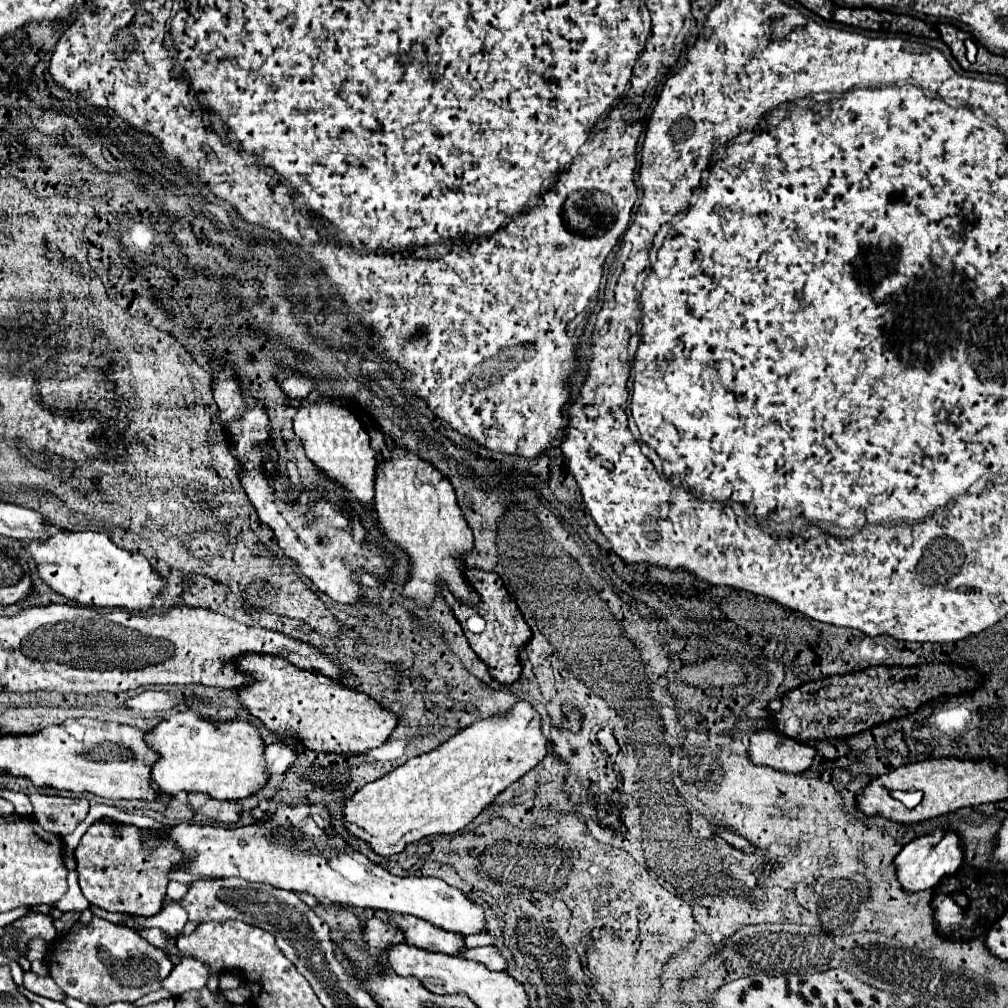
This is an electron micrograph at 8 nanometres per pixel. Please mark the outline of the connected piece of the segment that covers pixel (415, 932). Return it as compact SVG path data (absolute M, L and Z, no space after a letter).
M392 914L390 924L396 924L396 928L404 934L404 942L428 950L428 952L442 952L442 954L460 954L464 950L464 940L460 934L452 934L448 930L440 930L420 918L404 916L404 914Z

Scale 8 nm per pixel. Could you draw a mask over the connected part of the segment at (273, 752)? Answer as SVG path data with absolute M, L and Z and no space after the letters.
M272 744L264 750L266 754L266 770L270 776L284 774L284 770L296 760L294 744Z

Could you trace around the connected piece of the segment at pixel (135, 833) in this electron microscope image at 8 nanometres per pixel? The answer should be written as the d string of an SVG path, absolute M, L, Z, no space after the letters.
M94 822L88 832L82 836L78 848L76 848L76 870L78 870L78 880L80 880L80 888L82 894L88 898L90 904L96 904L108 912L130 912L130 914L138 914L138 916L154 916L160 912L162 906L162 898L166 894L166 884L168 878L166 874L170 870L174 870L176 864L182 864L182 854L168 842L168 840L160 840L156 844L156 848L152 852L144 850L140 844L140 830L136 826L120 826L120 836L114 836L114 830L110 828L108 822Z

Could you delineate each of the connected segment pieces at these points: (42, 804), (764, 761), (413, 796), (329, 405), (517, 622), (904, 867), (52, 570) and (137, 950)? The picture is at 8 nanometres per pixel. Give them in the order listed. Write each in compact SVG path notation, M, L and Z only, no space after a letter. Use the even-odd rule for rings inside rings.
M32 794L30 802L34 806L34 818L40 826L48 832L58 836L70 834L88 814L88 800L86 798L62 798L62 796L44 796ZM50 822L58 828L50 828Z
M764 728L752 734L748 758L758 766L770 766L778 772L800 774L810 768L814 748L806 742L796 742L794 738L774 734L772 730Z
M522 700L508 718L480 720L436 750L366 784L344 806L346 826L380 856L396 854L406 844L426 836L454 834L488 808L502 790L532 770L544 758L546 742L540 732L540 714Z
M278 372L278 380L282 390L290 398L300 398L302 404L298 406L298 414L294 418L294 432L302 440L302 446L306 450L306 456L314 462L314 466L322 472L324 478L336 482L338 486L344 486L346 492L350 492L364 510L370 514L374 510L374 478L376 478L376 452L370 446L370 436L356 418L356 414L342 404L334 404L326 398L320 400L308 400L308 394L312 392L314 382L310 378L304 378L294 372Z
M466 570L466 580L474 586L474 590L482 596L482 602L478 606L464 606L460 602L452 604L452 612L454 616L466 624L466 620L470 618L470 614L480 614L486 620L486 628L480 634L472 634L468 630L464 630L470 648L480 656L480 660L488 666L488 672L494 680L498 680L500 684L514 684L520 680L522 676L522 662L520 662L520 654L524 650L524 646L532 640L532 630L528 628L528 624L524 622L514 598L508 594L502 578L494 572L482 572L482 570Z
M936 830L930 836L922 836L912 840L910 844L906 844L900 854L894 858L894 866L896 866L896 878L900 882L900 888L906 894L914 894L926 888L934 888L944 876L950 876L958 870L958 866L962 864L962 848L960 848L960 838L954 832L940 832Z
M52 532L46 540L22 542L22 548L32 556L38 568L38 578L50 586L56 594L74 600L82 606L92 608L126 608L126 610L148 610L152 606L152 598L164 588L162 578L152 570L150 562L138 554L118 548L106 534L102 532Z
M94 918L88 926L76 926L66 936L56 938L56 946L46 954L52 980L64 990L66 996L86 1004L102 1006L110 1002L136 1002L152 990L160 990L162 980L170 974L172 962L162 950L144 942L136 930Z

